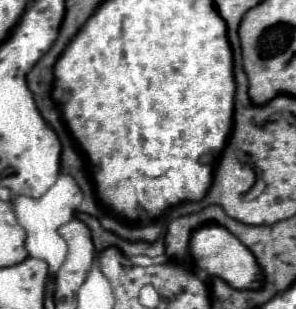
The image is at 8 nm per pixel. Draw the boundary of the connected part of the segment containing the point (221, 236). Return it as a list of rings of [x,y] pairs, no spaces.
[[[208,224],[198,228],[190,240],[190,256],[196,268],[206,270],[210,276],[224,278],[224,282],[236,286],[236,290],[248,290],[248,286],[260,286],[260,266],[254,254],[234,234],[224,230],[224,226]]]

